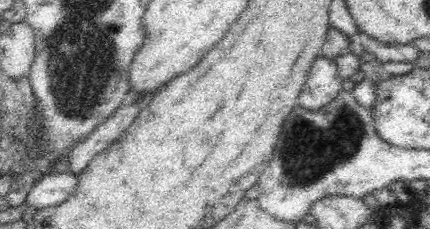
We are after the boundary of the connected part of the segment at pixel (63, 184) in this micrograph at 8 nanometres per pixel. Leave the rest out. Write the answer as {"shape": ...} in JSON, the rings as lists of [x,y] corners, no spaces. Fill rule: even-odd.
{"shape":[[[68,171],[57,174],[47,174],[40,181],[36,181],[26,195],[27,208],[36,210],[47,209],[56,205],[61,205],[76,189],[78,176],[70,174]]]}

